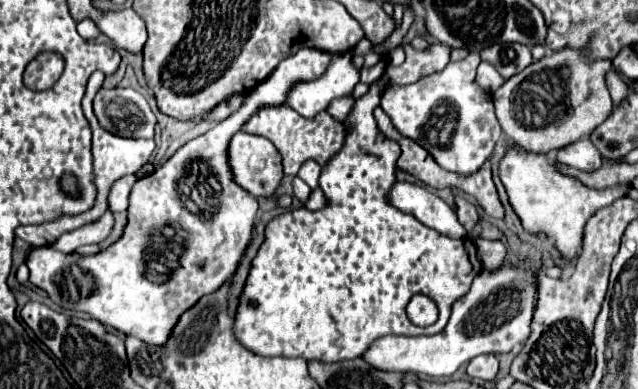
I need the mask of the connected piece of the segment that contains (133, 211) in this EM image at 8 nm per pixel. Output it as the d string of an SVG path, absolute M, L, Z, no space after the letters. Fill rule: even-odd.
M301 48L301 50L297 52L297 54L293 54L293 56L289 56L289 58L285 58L285 60L283 60L283 62L281 62L281 64L279 64L277 68L275 68L275 72L271 74L271 78L265 78L265 80L263 80L263 82L261 82L261 84L259 84L259 86L257 86L257 88L253 90L253 94L251 94L251 96L249 96L249 98L245 100L245 104L241 106L241 110L237 110L235 114L231 114L231 116L229 116L227 120L223 120L223 122L219 122L219 124L217 124L217 126L215 126L213 130L209 130L207 134L203 134L203 136L199 136L199 138L193 138L193 140L189 140L189 142L187 142L185 146L181 146L181 148L179 148L179 150L177 150L177 152L175 152L175 154L173 154L173 156L171 156L171 158L169 158L169 160L167 160L167 162L165 162L163 166L159 166L159 168L157 168L157 170L155 170L153 174L149 174L149 176L145 176L145 178L139 178L139 180L135 182L135 186L133 186L133 190L131 190L131 194L129 194L129 208L127 208L127 224L125 224L125 228L123 228L123 234L121 234L121 238L119 238L119 240L117 240L115 244L111 244L109 248L105 248L105 250L101 250L101 252L97 252L97 254L91 254L91 256L63 256L63 254L59 254L59 252L55 252L55 250L53 250L53 248L49 248L49 246L45 246L45 248L33 248L33 250L29 252L29 256L27 256L27 262L25 262L25 264L29 266L29 272L31 272L31 276L29 276L29 282L31 282L31 284L35 284L37 288L41 288L41 290L45 290L45 292L49 294L49 298L51 298L51 300L55 302L55 304L59 304L59 306L63 306L63 308L71 308L71 310L79 310L79 312L87 312L87 314L89 314L89 316L91 316L93 320L97 320L97 322L101 322L103 326L107 326L107 328L115 328L117 332L123 332L125 336L129 336L129 334L131 334L131 336L135 336L135 338L139 338L139 340L143 340L143 342L147 342L147 344L165 344L165 342L167 342L167 338L169 338L169 334L171 334L171 328L175 326L175 322L179 320L179 316L181 316L181 314L183 314L183 312L185 312L187 308L191 308L191 306L193 306L193 304L195 304L195 302L197 302L199 298L201 298L201 296L205 296L205 294L211 294L211 292L215 292L217 288L221 288L221 286L223 286L223 284L225 284L225 282L227 282L227 280L229 280L229 278L231 278L231 276L235 274L235 270L237 270L237 264L239 264L239 260L241 260L241 256L243 256L243 252L245 252L245 248L247 248L247 244L249 244L249 240L251 240L251 230L253 230L253 220L255 220L255 214L257 214L257 198L253 198L251 194L247 194L247 192L245 192L243 188L239 188L239 186L237 186L237 184L235 184L235 182L231 180L231 172L229 172L229 166L227 166L227 144L229 144L229 140L231 140L231 136L233 136L233 134L235 134L237 130L241 130L241 126L243 126L243 124L247 122L247 118L249 118L251 114L255 114L255 112L257 112L257 110L259 110L261 106L277 106L277 104L283 104L283 102L285 102L285 96L287 96L287 92L289 92L289 88L291 88L291 86L293 86L295 82L301 82L301 80L313 80L313 78L317 78L317 76L321 76L321 74L325 72L325 68L327 68L327 64L329 64L329 58L331 58L331 54L329 54L329 52L321 52L321 50L315 50L315 48ZM193 162L195 162L195 164L199 164L199 166L207 166L207 168L209 168L209 172L211 172L211 176L215 176L215 180L217 180L217 182L221 184L221 190L219 190L219 212L217 212L217 214L215 214L215 216L213 216L211 220L199 220L199 216L195 216L195 214L191 214L191 212L189 212L189 210L187 210L187 208L183 206L183 202L181 202L181 198L179 198L179 178L183 178L183 176L185 176L185 172L187 172L187 166L191 166ZM165 224L179 224L179 226L181 226L183 230L187 230L187 232L189 232L189 238L187 238L187 244L185 244L185 252L183 252L183 256L179 258L179 268L177 268L177 270L173 270L173 274L171 274L171 278L167 278L167 280L165 280L165 278L159 278L159 276L157 276L157 278L145 278L145 276L143 276L143 272L145 272L145 260L143 260L143 252L145 252L145 248L147 248L147 238L151 236L151 230L153 230L153 228L161 228L161 226L165 226ZM63 262L67 262L67 264L77 264L77 266L79 266L79 268L81 268L83 272L87 272L87 274L91 274L91 276L93 276L93 280L95 280L95 288L91 290L91 294L87 294L85 298L79 298L79 300L75 300L75 302L73 302L73 300L67 300L67 298L65 298L65 296L61 294L61 290L59 290L59 278L61 278L61 264L63 264Z

